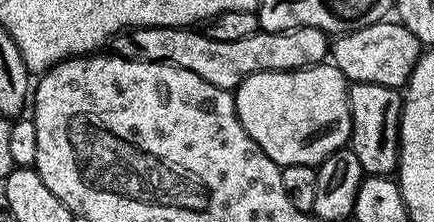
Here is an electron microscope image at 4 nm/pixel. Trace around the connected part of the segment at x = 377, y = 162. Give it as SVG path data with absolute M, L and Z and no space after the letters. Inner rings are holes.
M358 81L348 90L348 106L352 112L350 148L358 155L365 174L370 177L395 174L400 164L400 112L404 106L401 90Z

